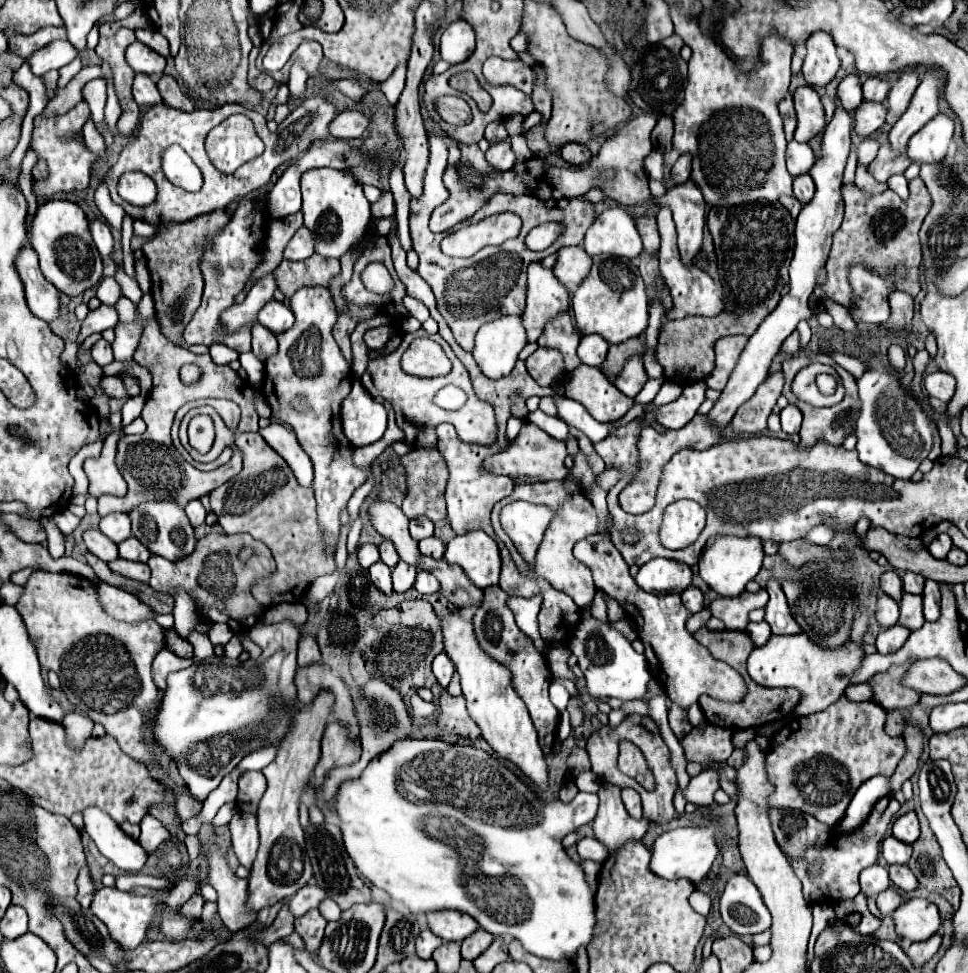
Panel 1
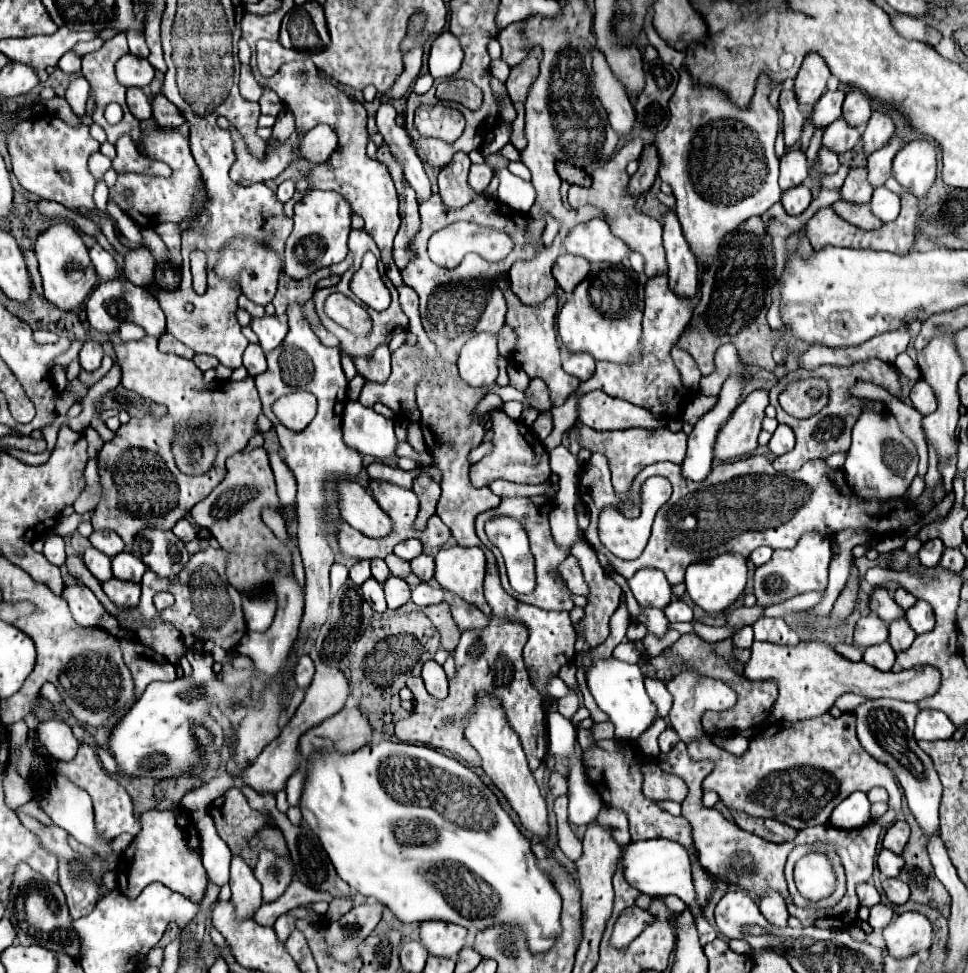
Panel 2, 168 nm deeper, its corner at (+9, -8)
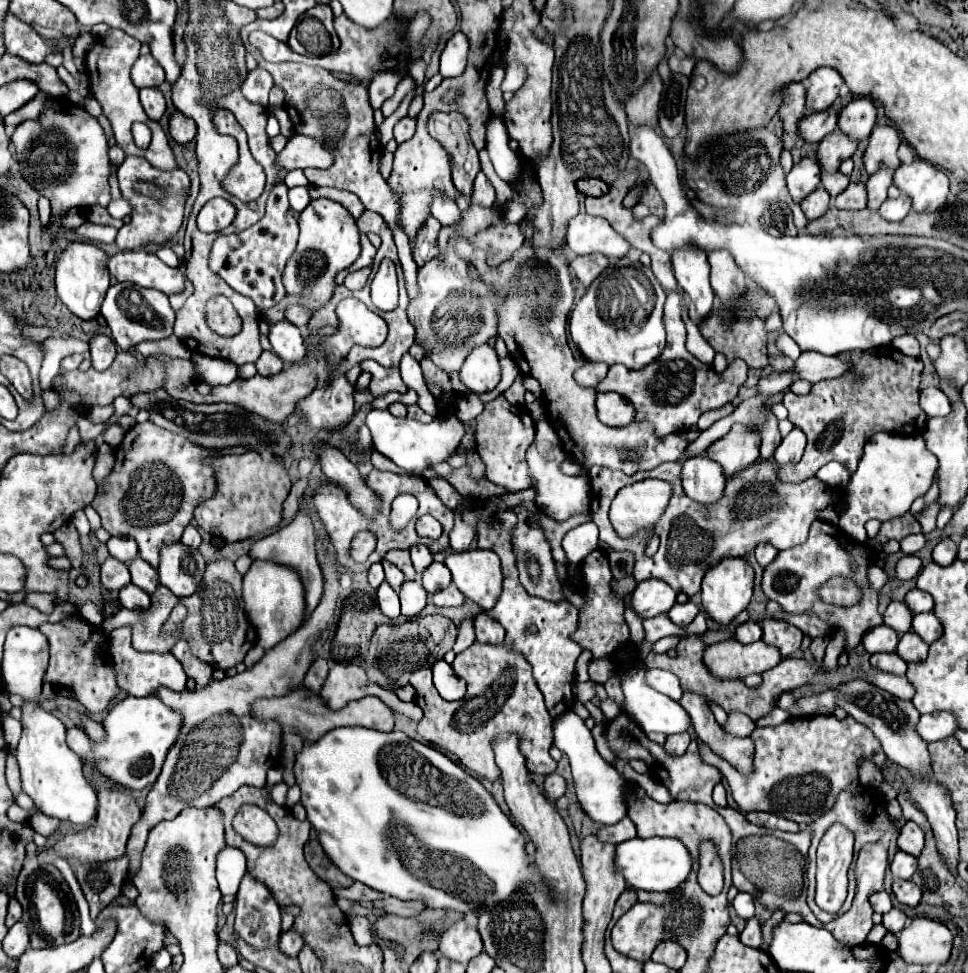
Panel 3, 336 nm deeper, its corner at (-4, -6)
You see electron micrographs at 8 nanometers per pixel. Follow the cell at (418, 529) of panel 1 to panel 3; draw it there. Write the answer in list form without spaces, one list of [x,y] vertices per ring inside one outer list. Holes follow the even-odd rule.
[[[413,545],[409,551],[411,551],[411,561],[417,573],[423,573],[433,563],[433,553],[425,545]]]

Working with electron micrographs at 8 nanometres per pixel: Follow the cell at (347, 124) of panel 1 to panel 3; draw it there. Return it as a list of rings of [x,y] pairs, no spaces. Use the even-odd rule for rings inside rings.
[[[293,135],[285,145],[285,149],[277,155],[275,163],[279,163],[281,169],[285,171],[307,169],[307,167],[327,169],[331,165],[331,159],[333,155],[323,143],[305,135]]]

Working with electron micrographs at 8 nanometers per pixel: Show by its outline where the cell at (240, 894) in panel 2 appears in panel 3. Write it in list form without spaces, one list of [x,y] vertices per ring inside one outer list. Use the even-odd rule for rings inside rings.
[[[245,875],[235,903],[235,933],[255,949],[275,947],[281,933],[281,911],[263,883]]]

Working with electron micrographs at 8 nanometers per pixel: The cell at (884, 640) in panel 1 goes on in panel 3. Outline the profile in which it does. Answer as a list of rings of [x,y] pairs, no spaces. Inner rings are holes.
[[[875,653],[871,655],[871,667],[885,671],[885,673],[893,673],[893,675],[905,675],[907,671],[907,663],[903,659],[899,659],[897,653]]]

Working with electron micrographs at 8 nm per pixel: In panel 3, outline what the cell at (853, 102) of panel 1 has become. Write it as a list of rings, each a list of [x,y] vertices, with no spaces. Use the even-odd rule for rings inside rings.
[[[839,105],[823,111],[807,115],[799,121],[799,137],[805,143],[819,143],[825,135],[835,131],[835,123],[839,117]]]

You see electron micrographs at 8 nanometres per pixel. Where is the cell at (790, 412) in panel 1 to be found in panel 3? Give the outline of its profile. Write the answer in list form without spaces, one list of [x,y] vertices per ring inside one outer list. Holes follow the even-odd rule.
[[[793,429],[787,437],[783,437],[781,445],[775,451],[775,461],[777,465],[787,465],[787,463],[797,463],[803,457],[803,449],[805,449],[805,433],[801,429]]]

